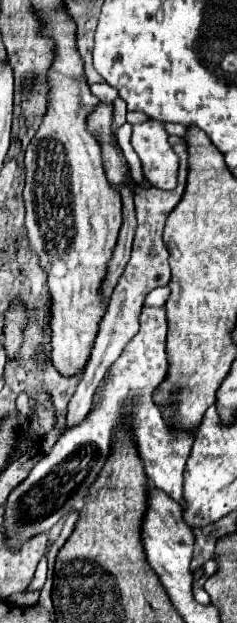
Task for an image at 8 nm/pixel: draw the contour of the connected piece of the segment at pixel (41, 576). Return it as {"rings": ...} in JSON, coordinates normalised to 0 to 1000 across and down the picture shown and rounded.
{"rings":[[[186,892],[169,899],[148,918],[148,925],[131,933],[131,937],[122,937],[110,949],[135,950],[173,947],[198,928],[198,917],[203,917],[203,899],[198,894]]]}

